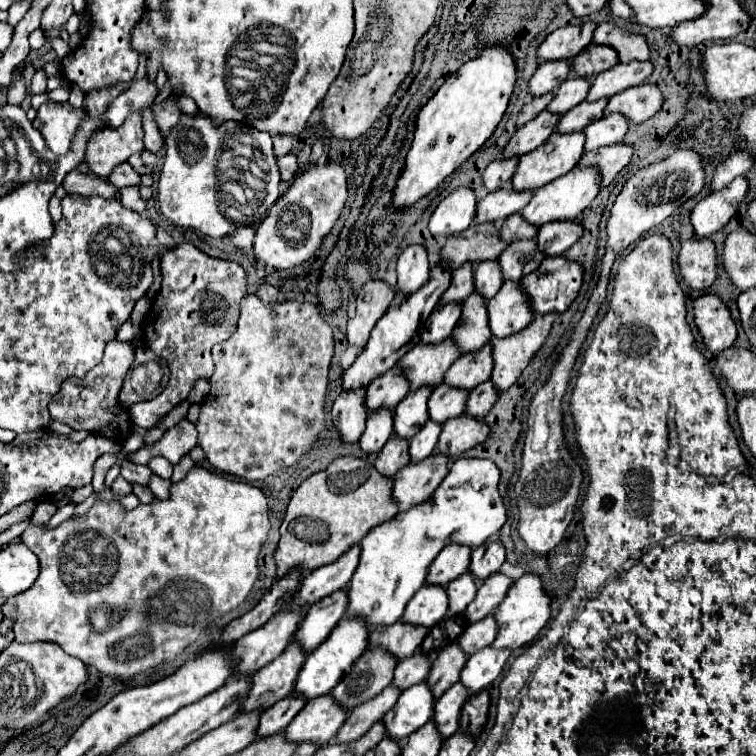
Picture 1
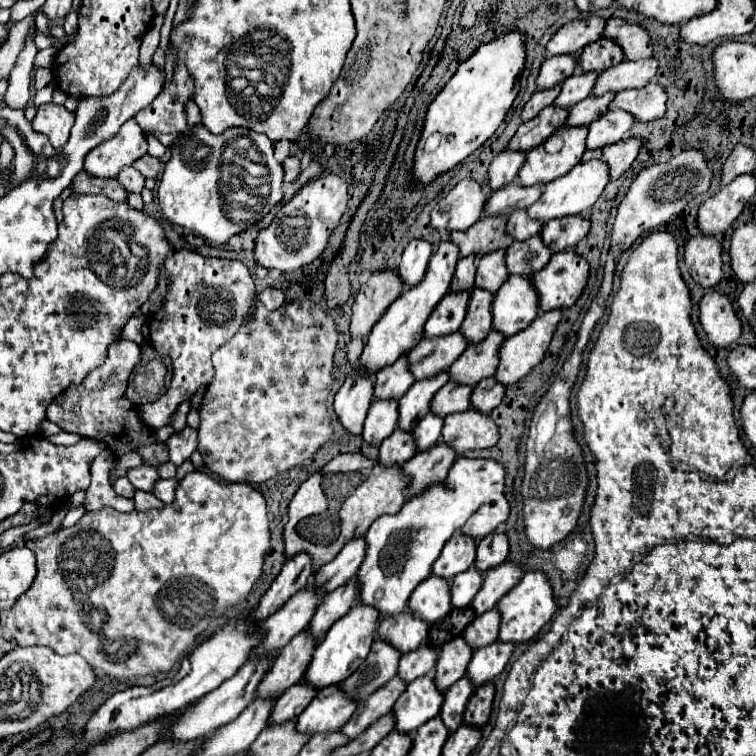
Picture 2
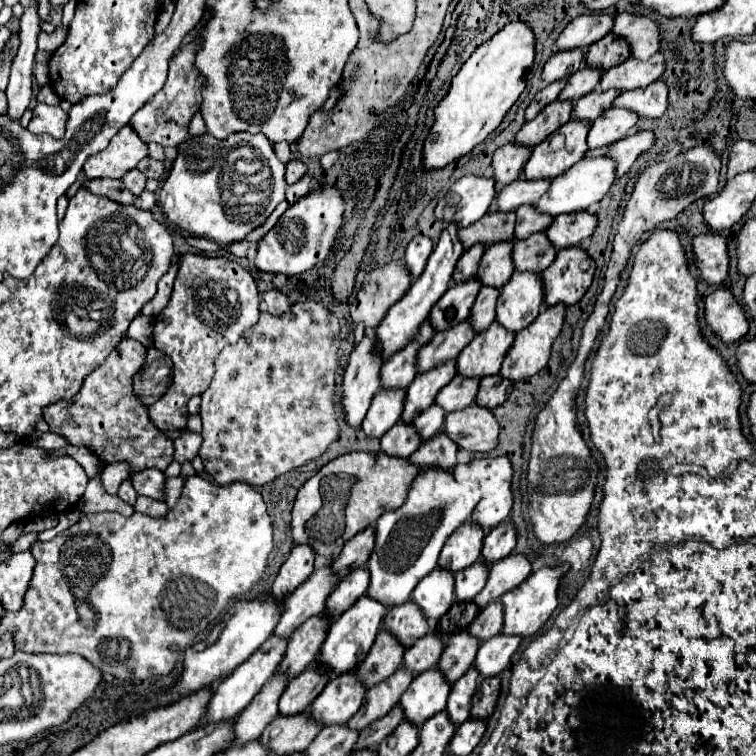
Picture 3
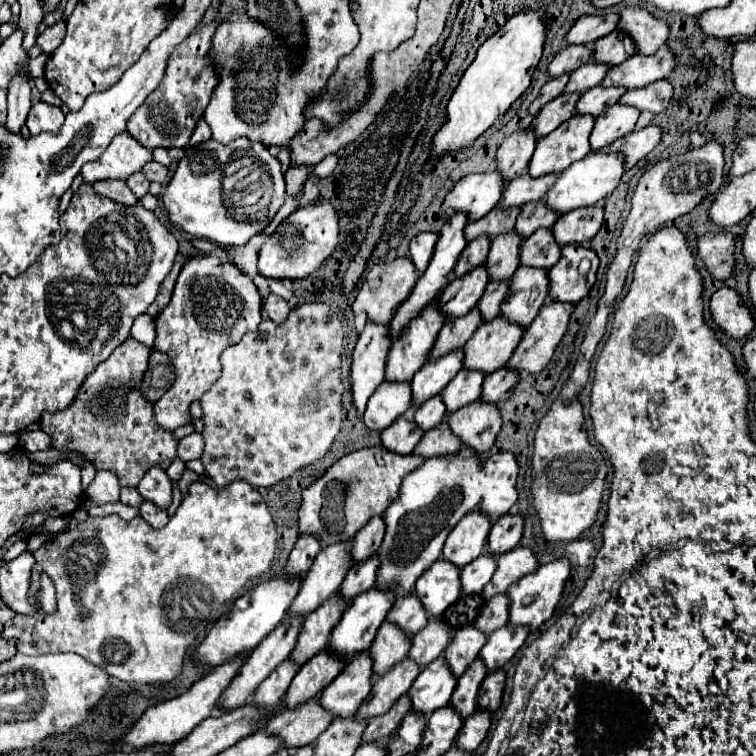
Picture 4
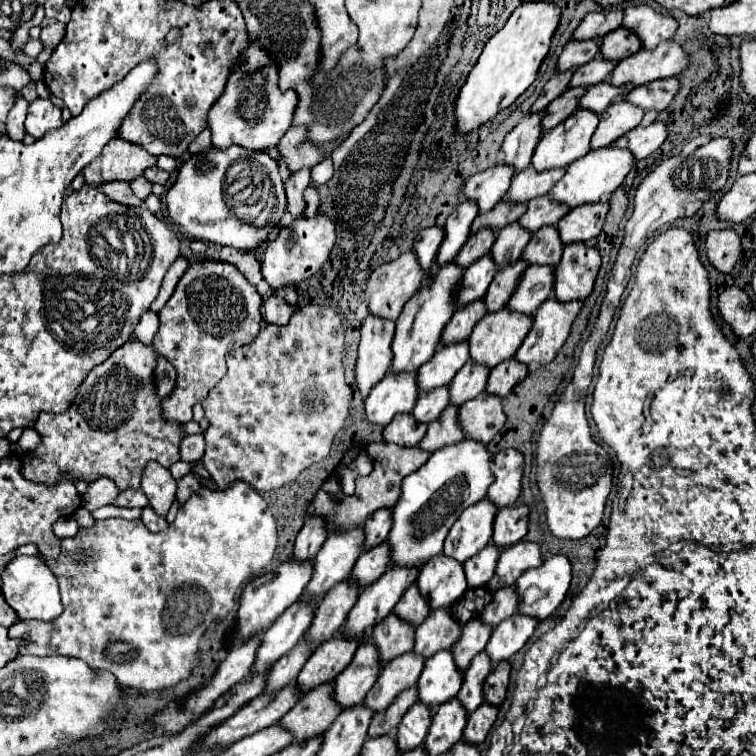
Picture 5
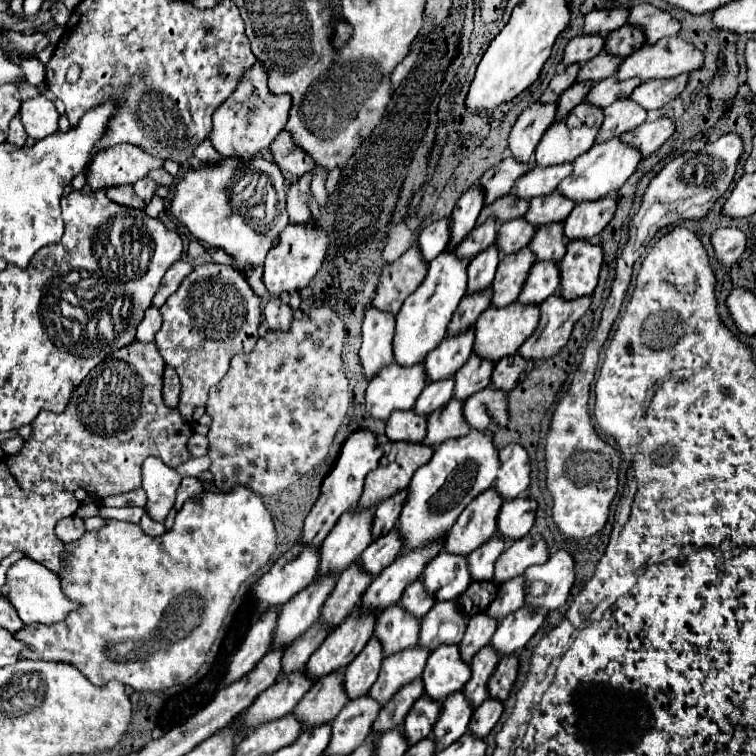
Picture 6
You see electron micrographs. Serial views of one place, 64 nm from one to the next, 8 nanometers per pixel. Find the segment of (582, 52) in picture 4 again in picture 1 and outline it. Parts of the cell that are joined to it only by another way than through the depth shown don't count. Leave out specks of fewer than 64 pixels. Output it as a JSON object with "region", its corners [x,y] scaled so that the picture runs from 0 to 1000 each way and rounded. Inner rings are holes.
{"region":[[[728,79],[712,87],[709,98],[701,103],[701,122],[704,127],[714,127],[720,122],[728,122],[738,116],[754,98],[754,82],[751,79]]]}

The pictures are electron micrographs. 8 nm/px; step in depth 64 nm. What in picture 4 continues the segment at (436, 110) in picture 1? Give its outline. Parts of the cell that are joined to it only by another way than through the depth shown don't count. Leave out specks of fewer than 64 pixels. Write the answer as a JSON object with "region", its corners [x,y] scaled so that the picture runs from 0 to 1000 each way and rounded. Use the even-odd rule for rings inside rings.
{"region":[[[690,13],[683,16],[656,45],[651,45],[632,66],[627,82],[614,95],[606,116],[601,119],[590,148],[593,159],[574,180],[571,204],[582,206],[587,201],[608,198],[624,190],[651,161],[669,151],[683,130],[701,114],[704,95],[714,82],[722,40],[725,40],[725,16],[720,13]]]}

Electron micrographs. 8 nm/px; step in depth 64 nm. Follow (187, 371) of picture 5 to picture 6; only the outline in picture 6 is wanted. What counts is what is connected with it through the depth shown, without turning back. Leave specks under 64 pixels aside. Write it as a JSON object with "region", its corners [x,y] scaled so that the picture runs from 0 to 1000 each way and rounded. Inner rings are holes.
{"region":[[[267,349],[257,354],[257,360],[241,373],[235,386],[228,389],[222,399],[212,407],[212,413],[217,418],[217,431],[206,442],[206,455],[220,481],[228,484],[238,497],[241,521],[235,542],[243,556],[254,558],[254,545],[265,537],[272,537],[275,516],[302,492],[304,474],[310,468],[328,468],[336,463],[344,431],[344,394],[333,386],[325,368],[310,352]]]}

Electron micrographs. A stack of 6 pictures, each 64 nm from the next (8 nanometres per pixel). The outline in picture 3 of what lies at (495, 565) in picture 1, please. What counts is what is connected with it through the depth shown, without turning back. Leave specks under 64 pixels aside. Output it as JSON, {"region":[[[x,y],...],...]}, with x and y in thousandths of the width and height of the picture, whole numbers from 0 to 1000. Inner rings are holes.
{"region":[[[680,690],[659,693],[640,712],[638,738],[643,743],[659,743],[667,735],[672,735],[680,722],[683,722],[683,696],[680,696]]]}

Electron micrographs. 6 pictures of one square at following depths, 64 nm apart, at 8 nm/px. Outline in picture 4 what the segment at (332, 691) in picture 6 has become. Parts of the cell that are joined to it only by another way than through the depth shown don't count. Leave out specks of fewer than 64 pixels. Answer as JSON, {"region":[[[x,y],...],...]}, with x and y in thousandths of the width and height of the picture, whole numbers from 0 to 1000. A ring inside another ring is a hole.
{"region":[[[421,921],[386,937],[365,944],[352,966],[376,976],[376,987],[405,987],[413,984],[442,952],[442,947],[423,934]]]}

